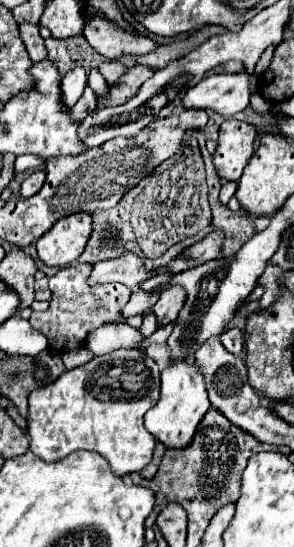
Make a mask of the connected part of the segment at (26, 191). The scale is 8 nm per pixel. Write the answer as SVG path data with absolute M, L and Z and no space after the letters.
M34 170L32 174L28 174L28 176L24 178L22 186L20 186L20 196L22 196L22 198L34 196L34 194L42 188L44 180L46 180L46 172L44 172L44 170Z

